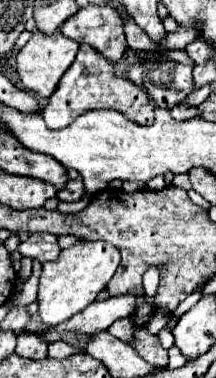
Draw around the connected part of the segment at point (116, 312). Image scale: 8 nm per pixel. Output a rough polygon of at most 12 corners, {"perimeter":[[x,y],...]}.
{"perimeter":[[134,294],[92,302],[58,326],[42,332],[46,342],[64,332],[78,338],[106,330],[114,320],[132,316]]}

